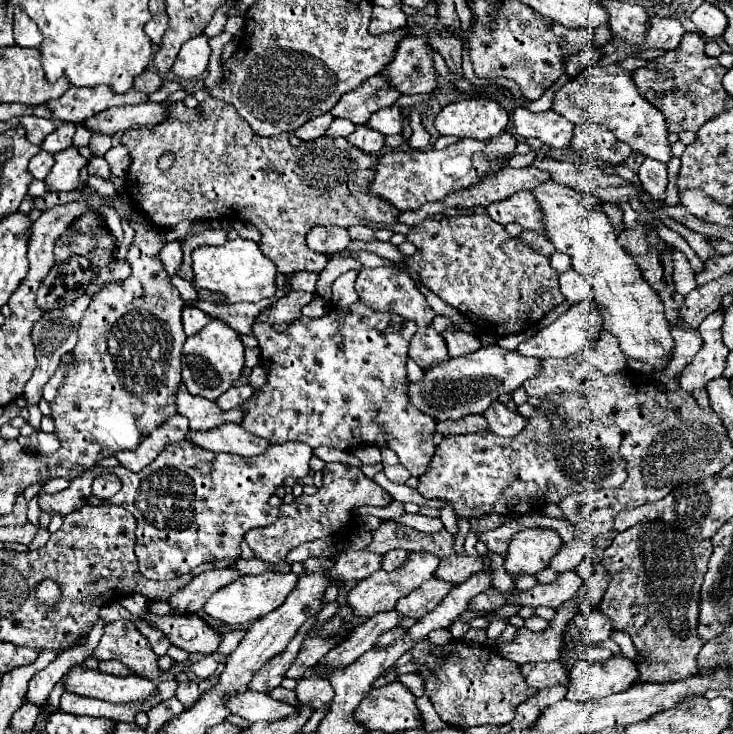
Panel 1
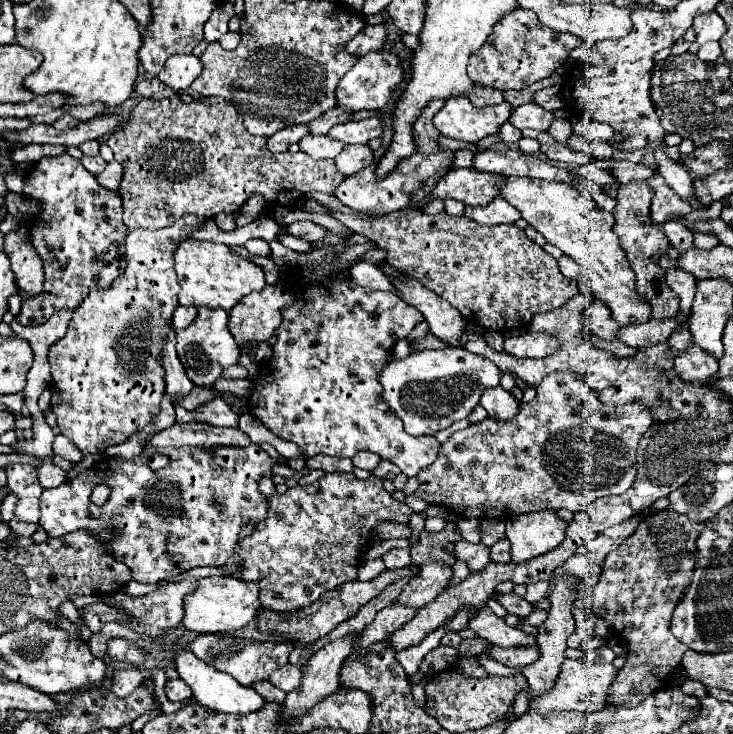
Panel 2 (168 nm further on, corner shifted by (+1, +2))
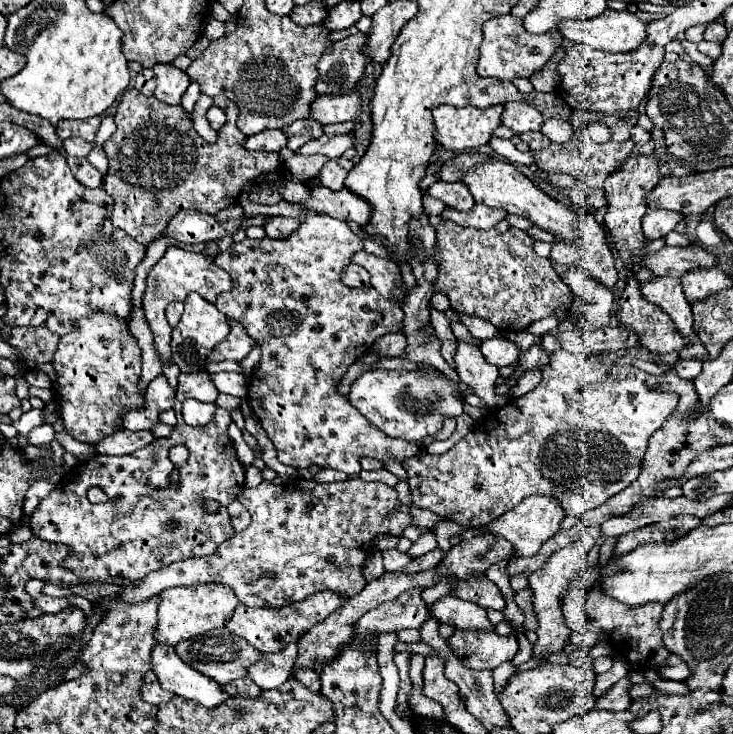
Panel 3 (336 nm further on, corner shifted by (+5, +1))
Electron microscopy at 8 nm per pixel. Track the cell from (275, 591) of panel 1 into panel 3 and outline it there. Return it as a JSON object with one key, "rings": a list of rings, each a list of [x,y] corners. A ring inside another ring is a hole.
{"rings":[[[193,585],[193,587],[173,587],[161,593],[159,601],[159,613],[157,613],[157,627],[155,627],[155,641],[165,645],[177,645],[179,641],[197,637],[201,633],[207,633],[211,629],[223,627],[227,617],[235,611],[237,597],[233,589],[227,589],[227,585]]]}

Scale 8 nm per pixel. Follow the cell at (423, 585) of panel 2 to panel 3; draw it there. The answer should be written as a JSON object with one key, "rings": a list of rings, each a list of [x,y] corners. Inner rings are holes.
{"rings":[[[411,589],[411,593],[399,595],[395,601],[379,605],[365,613],[353,627],[355,635],[359,633],[389,633],[419,627],[429,617],[423,609],[421,589]]]}

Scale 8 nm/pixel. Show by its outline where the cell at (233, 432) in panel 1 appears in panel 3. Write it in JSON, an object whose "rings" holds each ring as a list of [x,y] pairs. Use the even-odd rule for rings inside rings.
{"rings":[[[119,429],[111,437],[105,437],[103,441],[99,441],[95,449],[101,455],[127,455],[127,453],[135,453],[143,445],[149,445],[153,439],[155,437],[151,431],[133,433],[127,429]]]}

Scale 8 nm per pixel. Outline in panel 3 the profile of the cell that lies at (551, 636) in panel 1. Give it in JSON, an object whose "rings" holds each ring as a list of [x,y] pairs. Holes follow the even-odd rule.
{"rings":[[[445,595],[437,599],[433,605],[427,605],[429,615],[437,617],[439,623],[447,623],[455,629],[489,629],[493,625],[487,621],[487,611],[475,603],[461,601],[459,597]]]}

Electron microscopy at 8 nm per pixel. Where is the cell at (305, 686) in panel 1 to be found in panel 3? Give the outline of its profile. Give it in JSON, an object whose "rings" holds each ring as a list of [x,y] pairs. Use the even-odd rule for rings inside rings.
{"rings":[[[297,643],[281,649],[279,653],[265,653],[257,663],[247,667],[247,675],[261,689],[277,689],[291,677],[297,657]]]}

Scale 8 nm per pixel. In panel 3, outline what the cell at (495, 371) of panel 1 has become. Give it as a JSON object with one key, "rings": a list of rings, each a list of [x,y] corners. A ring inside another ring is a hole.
{"rings":[[[421,369],[415,371],[367,371],[357,377],[347,395],[349,403],[379,431],[387,437],[399,437],[403,441],[415,443],[429,435],[435,435],[443,427],[445,417],[457,417],[461,401],[455,397],[459,385],[445,379],[443,373],[427,373]]]}

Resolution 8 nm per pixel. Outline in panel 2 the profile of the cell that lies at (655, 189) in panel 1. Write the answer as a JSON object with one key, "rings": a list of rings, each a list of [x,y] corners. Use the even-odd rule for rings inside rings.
{"rings":[[[657,170],[645,182],[655,192],[653,194],[653,202],[651,202],[651,218],[657,224],[663,224],[671,216],[685,216],[685,214],[691,212],[691,206],[687,202],[679,200],[679,196],[675,192],[671,192],[671,188],[665,184],[665,180],[659,176]]]}

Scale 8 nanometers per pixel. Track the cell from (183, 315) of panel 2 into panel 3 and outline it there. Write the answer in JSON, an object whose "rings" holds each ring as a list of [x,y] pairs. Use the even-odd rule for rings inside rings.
{"rings":[[[169,303],[167,309],[165,309],[165,317],[167,317],[167,323],[171,327],[175,327],[179,323],[179,317],[183,313],[183,303]]]}

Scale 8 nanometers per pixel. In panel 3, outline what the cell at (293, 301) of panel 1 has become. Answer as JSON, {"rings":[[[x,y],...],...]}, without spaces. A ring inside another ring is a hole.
{"rings":[[[231,321],[231,331],[225,341],[215,345],[215,349],[207,355],[207,363],[217,363],[217,361],[241,361],[243,357],[249,355],[249,351],[255,347],[255,341],[247,337],[243,325],[237,321]]]}

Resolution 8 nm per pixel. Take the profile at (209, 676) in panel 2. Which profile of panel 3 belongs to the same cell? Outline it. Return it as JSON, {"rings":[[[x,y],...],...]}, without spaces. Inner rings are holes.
{"rings":[[[155,645],[151,651],[151,669],[157,675],[161,689],[173,695],[191,699],[205,707],[215,707],[223,703],[229,695],[221,691],[209,677],[195,673],[187,663],[183,663],[171,645]]]}

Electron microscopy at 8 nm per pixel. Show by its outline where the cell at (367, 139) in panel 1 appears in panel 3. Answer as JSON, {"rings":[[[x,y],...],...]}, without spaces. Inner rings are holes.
{"rings":[[[337,157],[337,159],[331,159],[323,165],[323,169],[319,171],[317,179],[321,181],[323,187],[331,189],[331,191],[341,191],[343,189],[343,181],[347,177],[347,173],[351,171],[353,163],[349,159],[343,159],[343,157]]]}

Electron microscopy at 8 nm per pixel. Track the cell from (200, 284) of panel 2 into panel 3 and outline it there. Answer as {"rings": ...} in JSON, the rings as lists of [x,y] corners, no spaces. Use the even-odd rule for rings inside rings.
{"rings":[[[167,247],[165,255],[157,261],[157,265],[153,265],[147,273],[147,289],[143,293],[143,311],[153,337],[155,337],[155,349],[161,361],[171,361],[172,351],[169,351],[169,343],[171,343],[172,328],[167,323],[165,317],[165,307],[171,301],[185,301],[185,297],[191,291],[197,291],[201,297],[205,297],[207,301],[215,303],[215,297],[223,291],[231,289],[231,277],[229,273],[225,273],[223,269],[215,267],[211,257],[205,257],[201,253],[189,253],[183,251],[179,247]],[[163,313],[163,318],[161,317]]]}

